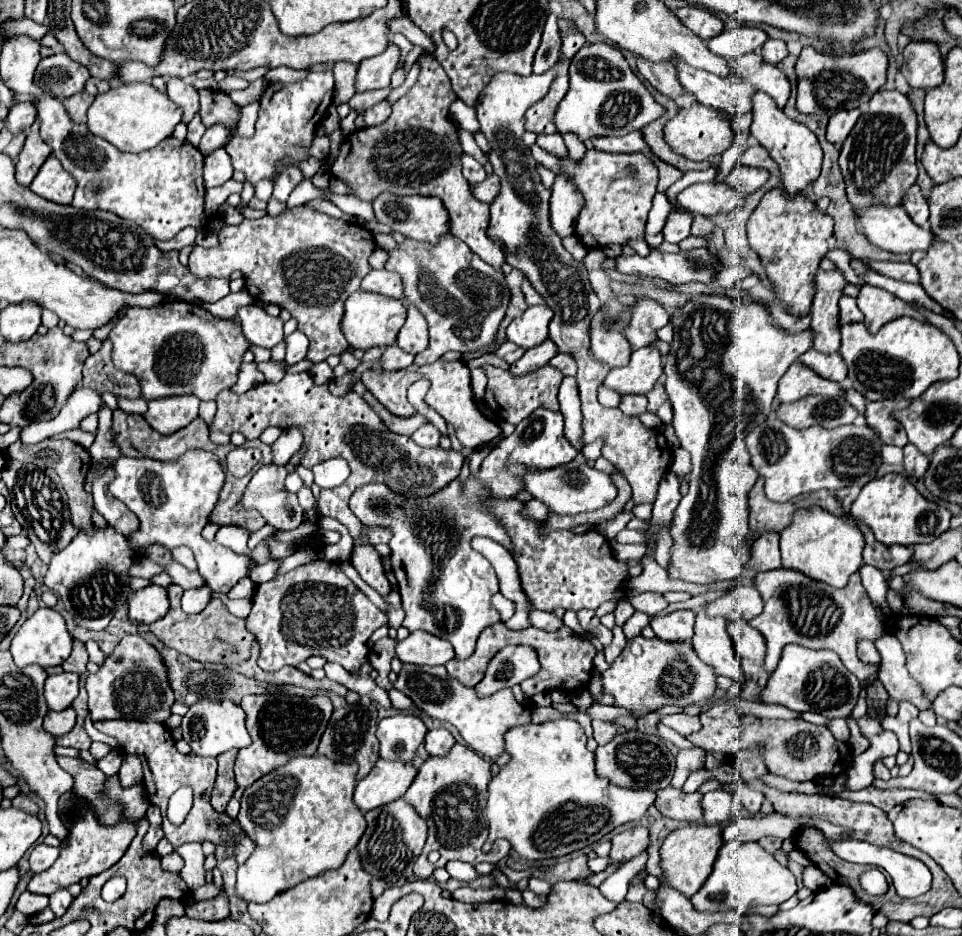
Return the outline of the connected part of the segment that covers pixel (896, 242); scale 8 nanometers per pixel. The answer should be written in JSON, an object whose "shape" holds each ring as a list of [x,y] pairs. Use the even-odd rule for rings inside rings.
{"shape":[[[870,206],[858,210],[856,218],[866,238],[874,246],[892,254],[912,254],[916,250],[928,250],[934,240],[934,232],[914,224],[902,206]]]}

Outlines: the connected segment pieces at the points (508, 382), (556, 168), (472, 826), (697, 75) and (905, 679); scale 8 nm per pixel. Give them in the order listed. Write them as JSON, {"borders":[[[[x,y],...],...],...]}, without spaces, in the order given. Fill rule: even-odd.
{"borders":[[[[550,364],[542,366],[540,370],[534,370],[526,376],[512,376],[510,372],[496,368],[496,366],[484,366],[486,374],[488,374],[488,386],[486,386],[486,402],[488,406],[494,410],[494,414],[500,420],[506,420],[510,424],[518,424],[522,422],[528,414],[532,414],[536,408],[550,408],[550,410],[558,410],[558,386],[562,382],[562,374],[552,368]]],[[[532,144],[532,156],[538,164],[544,168],[550,168],[554,174],[568,174],[578,188],[578,192],[584,196],[584,208],[578,214],[576,220],[576,236],[586,248],[606,248],[610,244],[628,244],[628,240],[644,238],[646,232],[646,220],[648,212],[652,208],[652,198],[656,194],[658,184],[658,172],[656,164],[646,154],[610,154],[600,152],[596,148],[586,150],[582,160],[572,160],[570,156],[558,158],[546,150],[542,150],[538,144]],[[626,166],[636,166],[636,178],[618,178],[618,172]]],[[[456,744],[444,758],[430,756],[420,766],[412,786],[404,794],[404,800],[414,806],[416,812],[428,822],[428,840],[420,858],[414,864],[416,878],[430,878],[436,868],[444,866],[450,860],[462,860],[470,864],[498,864],[504,856],[508,856],[510,844],[506,840],[494,840],[494,848],[490,852],[482,852],[482,846],[488,840],[486,786],[490,778],[490,760],[462,744]],[[432,850],[440,852],[440,860],[436,864],[428,862],[428,854]]],[[[750,52],[744,58],[732,60],[734,62],[734,72],[732,72],[730,78],[720,78],[720,76],[714,76],[710,72],[700,72],[696,68],[690,68],[688,64],[682,64],[682,62],[684,60],[674,60],[674,66],[678,70],[678,78],[680,78],[682,88],[686,92],[690,92],[696,98],[696,102],[700,102],[704,106],[712,106],[716,110],[722,110],[730,118],[736,118],[736,116],[752,110],[750,96],[756,90],[768,92],[776,100],[776,104],[780,108],[784,108],[784,104],[786,104],[786,100],[790,96],[790,82],[788,82],[788,78],[774,64],[768,64],[766,60],[762,60],[762,56],[758,56],[756,52]]],[[[884,634],[876,640],[875,646],[882,657],[878,680],[884,684],[889,698],[896,702],[908,700],[920,710],[930,708],[926,696],[920,694],[922,690],[906,672],[905,654],[898,639],[892,634]]]]}

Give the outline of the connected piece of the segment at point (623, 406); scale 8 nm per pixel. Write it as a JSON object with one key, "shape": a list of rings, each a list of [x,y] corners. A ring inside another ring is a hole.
{"shape":[[[622,396],[622,402],[620,402],[620,410],[628,416],[640,416],[648,410],[648,398],[646,396]]]}

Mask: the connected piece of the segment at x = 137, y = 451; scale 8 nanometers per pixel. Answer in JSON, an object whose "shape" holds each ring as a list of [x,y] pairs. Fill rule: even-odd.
{"shape":[[[116,410],[114,416],[112,416],[112,432],[114,432],[114,436],[116,436],[116,444],[118,444],[120,452],[122,452],[124,456],[134,456],[134,458],[146,456],[146,458],[154,458],[154,460],[168,460],[168,462],[172,462],[172,460],[178,460],[178,458],[180,458],[184,452],[188,452],[188,450],[206,450],[206,452],[216,454],[216,456],[220,458],[220,462],[224,462],[226,454],[228,454],[232,448],[236,448],[234,444],[226,444],[226,446],[216,446],[216,444],[212,444],[210,438],[208,438],[208,426],[206,426],[206,422],[204,422],[200,416],[198,416],[196,420],[192,420],[188,426],[176,430],[174,434],[164,436],[164,434],[156,432],[156,430],[144,420],[144,416],[140,416],[140,414],[128,414],[128,412]]]}

